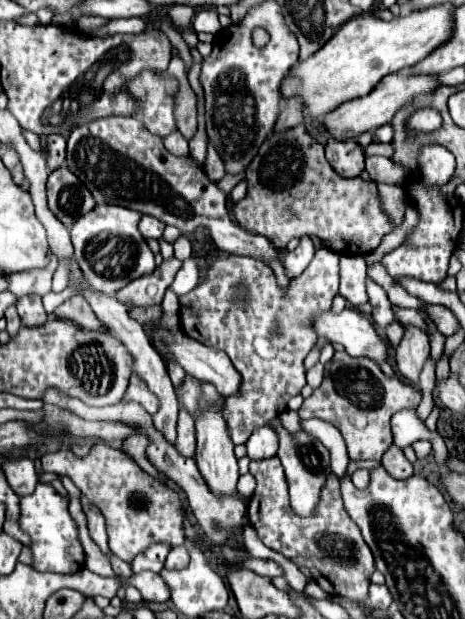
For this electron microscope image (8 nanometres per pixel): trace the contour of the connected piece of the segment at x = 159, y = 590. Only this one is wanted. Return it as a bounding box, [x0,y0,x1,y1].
[112,571,169,603]

